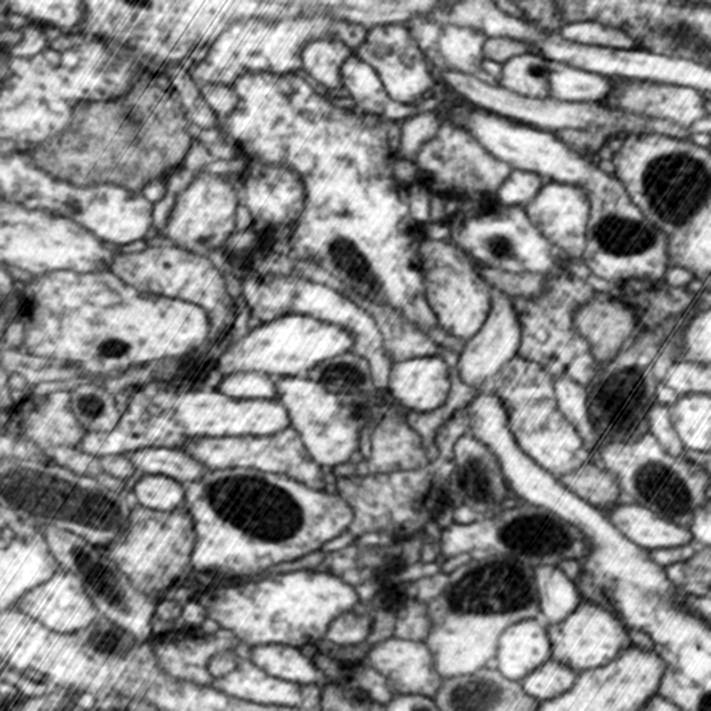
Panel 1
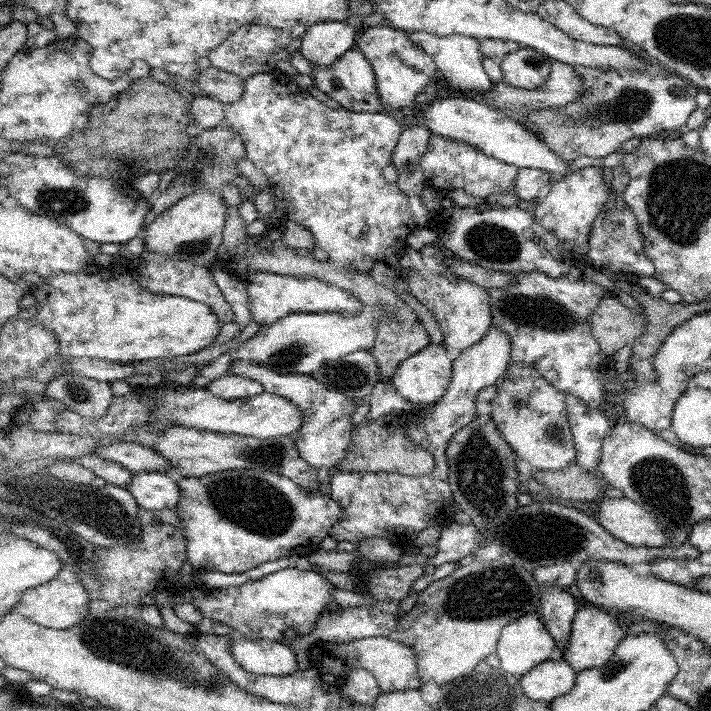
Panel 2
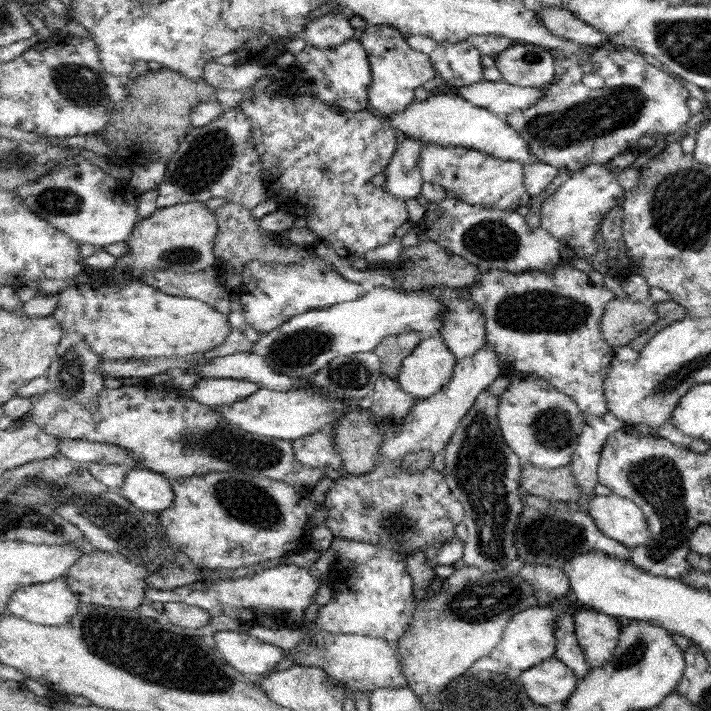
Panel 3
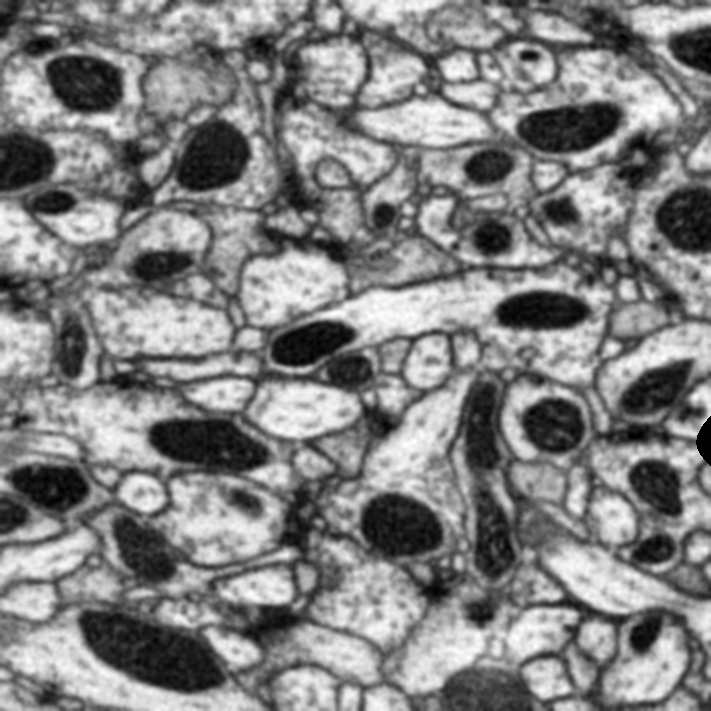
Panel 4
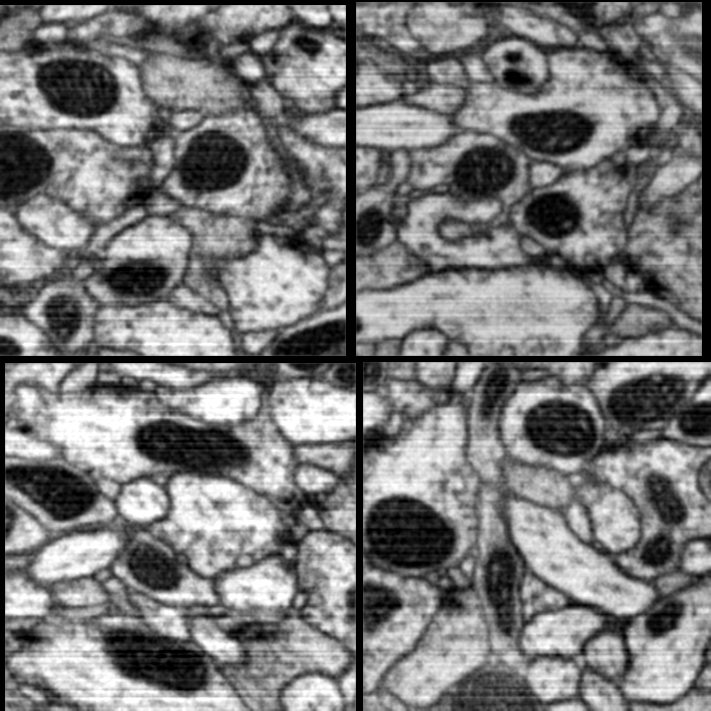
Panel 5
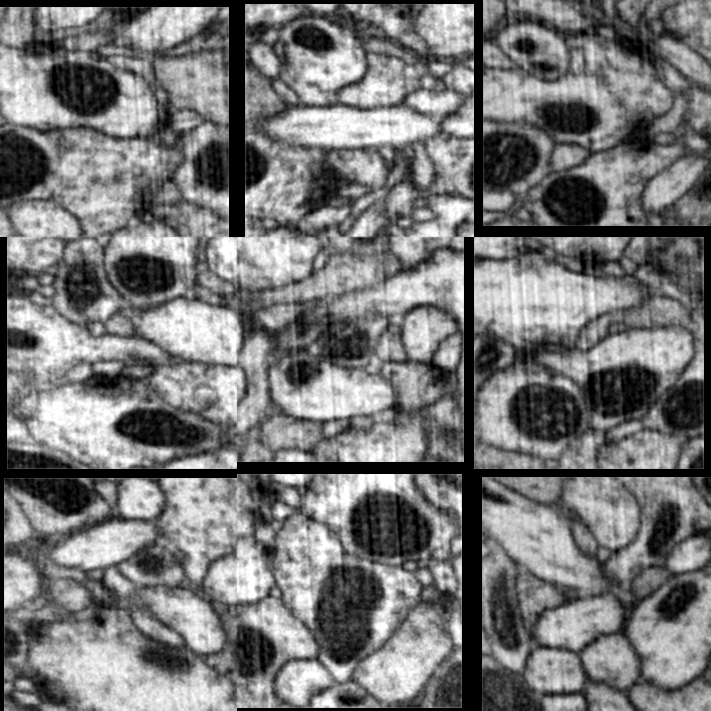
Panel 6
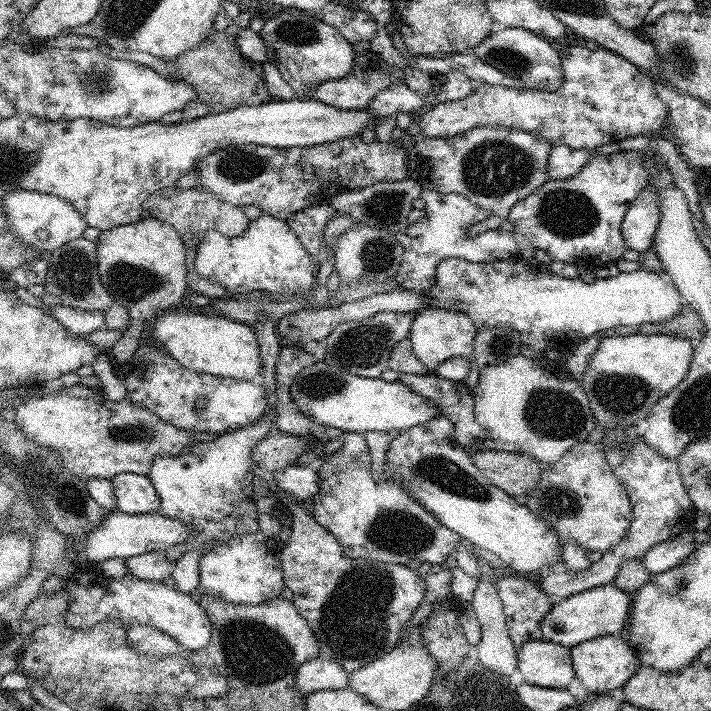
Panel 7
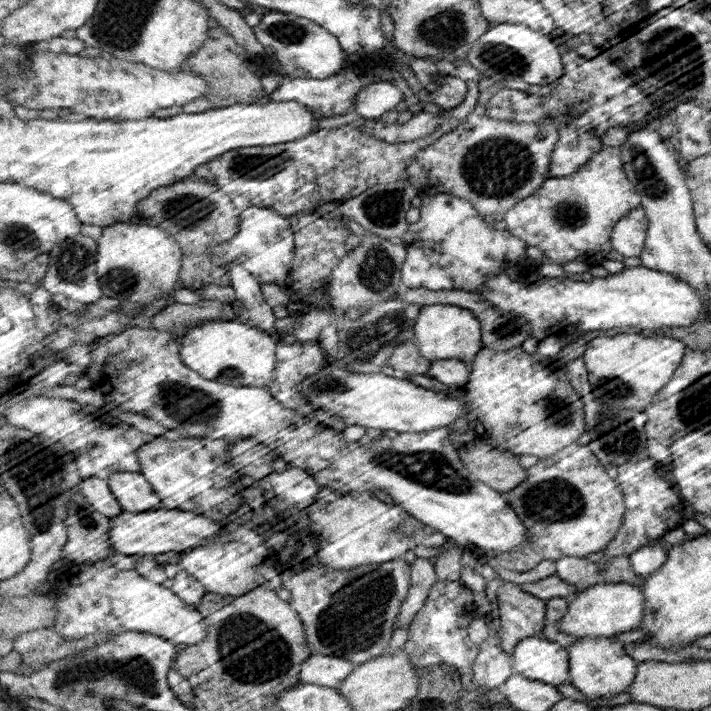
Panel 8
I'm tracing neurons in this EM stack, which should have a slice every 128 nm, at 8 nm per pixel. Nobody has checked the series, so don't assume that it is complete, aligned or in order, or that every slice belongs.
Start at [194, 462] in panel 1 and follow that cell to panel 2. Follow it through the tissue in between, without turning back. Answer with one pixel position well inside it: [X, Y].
[139, 459]

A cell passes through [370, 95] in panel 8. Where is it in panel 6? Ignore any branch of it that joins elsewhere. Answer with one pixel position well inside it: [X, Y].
[440, 104]

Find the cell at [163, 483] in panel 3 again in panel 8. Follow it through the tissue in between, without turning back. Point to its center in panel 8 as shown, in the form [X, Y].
[134, 492]

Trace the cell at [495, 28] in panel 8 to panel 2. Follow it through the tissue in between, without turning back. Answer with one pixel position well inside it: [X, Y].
[528, 69]

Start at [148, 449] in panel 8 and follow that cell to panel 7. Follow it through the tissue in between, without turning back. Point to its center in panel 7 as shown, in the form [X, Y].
[211, 487]

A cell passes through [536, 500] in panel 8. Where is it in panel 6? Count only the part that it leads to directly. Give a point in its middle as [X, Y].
[595, 493]

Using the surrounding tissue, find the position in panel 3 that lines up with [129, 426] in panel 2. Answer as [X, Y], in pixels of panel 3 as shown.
[129, 426]

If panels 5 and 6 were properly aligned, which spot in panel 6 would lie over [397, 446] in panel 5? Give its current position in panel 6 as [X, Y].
[379, 427]

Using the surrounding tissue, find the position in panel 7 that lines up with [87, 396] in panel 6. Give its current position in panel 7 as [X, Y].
[80, 401]

